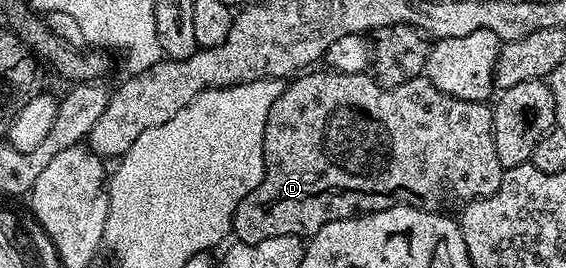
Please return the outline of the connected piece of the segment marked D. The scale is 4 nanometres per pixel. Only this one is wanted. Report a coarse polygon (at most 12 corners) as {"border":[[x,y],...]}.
{"border":[[427,76],[274,99],[237,242],[498,191],[492,110]]}

